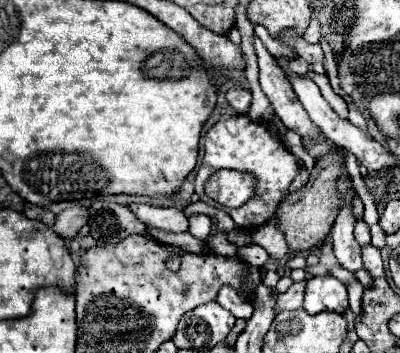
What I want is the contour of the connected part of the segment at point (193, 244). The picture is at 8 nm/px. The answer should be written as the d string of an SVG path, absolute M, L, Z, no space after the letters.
M148 225L148 233L158 239L160 243L168 243L172 247L180 247L184 251L192 251L192 253L200 253L206 249L206 245L202 241L198 241L196 237L192 237L188 231L186 233L166 233L166 231L160 231L160 229L154 229Z

